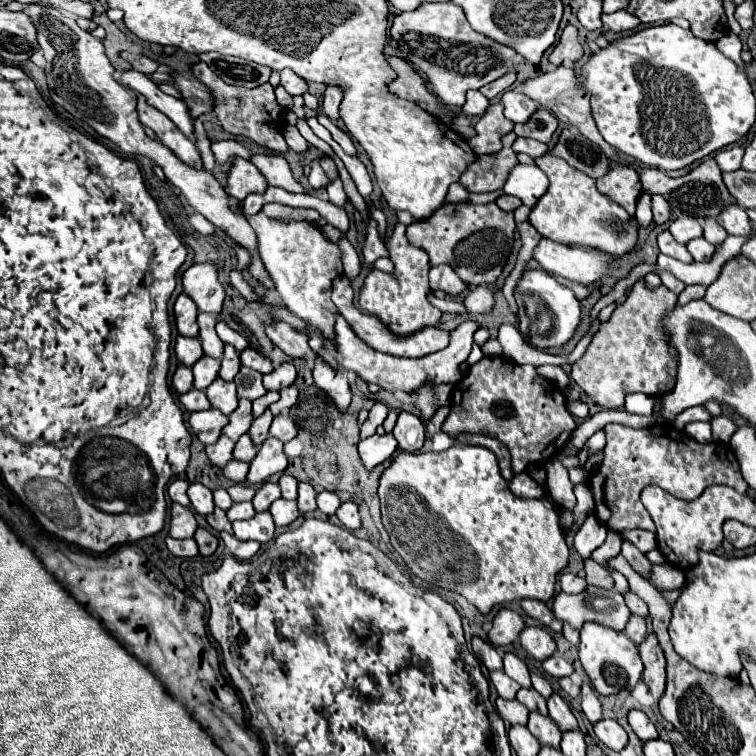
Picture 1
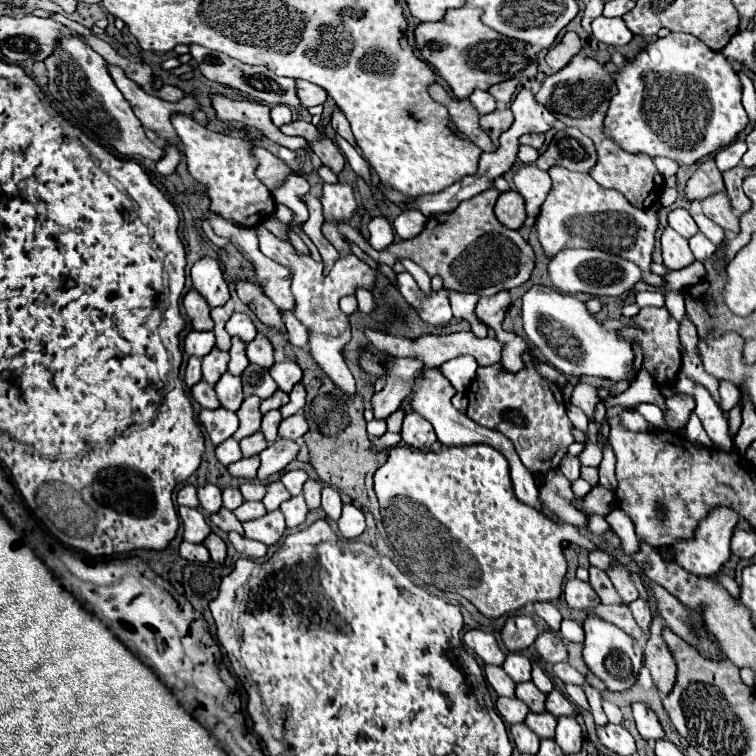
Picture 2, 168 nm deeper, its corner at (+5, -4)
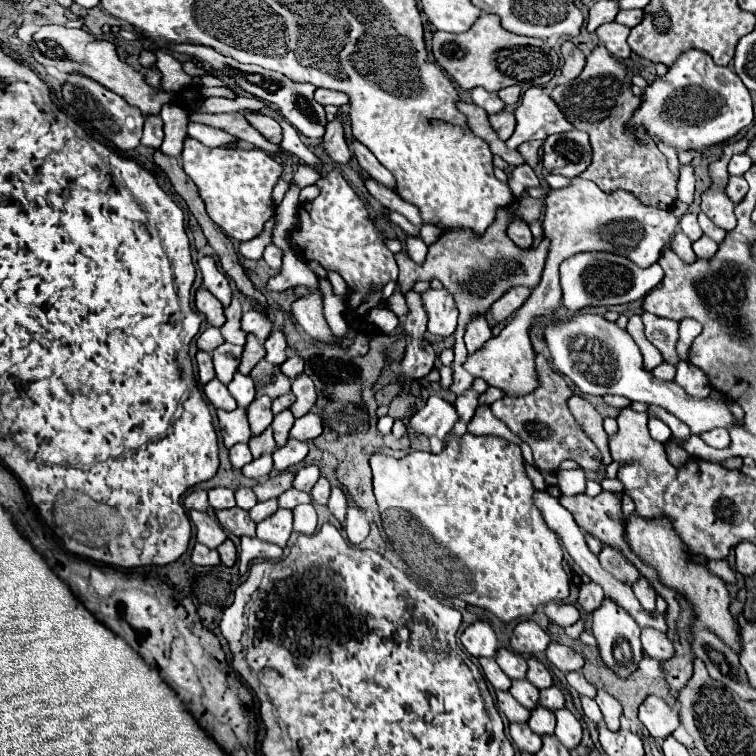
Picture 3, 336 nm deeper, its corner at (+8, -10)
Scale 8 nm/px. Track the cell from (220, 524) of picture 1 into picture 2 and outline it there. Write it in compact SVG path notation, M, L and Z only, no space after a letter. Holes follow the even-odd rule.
M221 508L219 512L211 514L211 522L213 522L215 526L219 526L221 530L225 530L225 532L235 530L235 532L243 534L243 526L241 526L241 522L239 522L237 516L235 516L231 510L227 510L227 508Z

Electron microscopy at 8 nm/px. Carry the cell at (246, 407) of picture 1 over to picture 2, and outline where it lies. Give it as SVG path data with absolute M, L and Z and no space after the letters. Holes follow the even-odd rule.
M247 396L237 412L241 424L239 424L239 430L235 432L235 440L241 440L241 438L247 438L251 434L255 434L259 428L261 428L261 418L263 414L259 412L259 404L261 404L261 398L259 396Z

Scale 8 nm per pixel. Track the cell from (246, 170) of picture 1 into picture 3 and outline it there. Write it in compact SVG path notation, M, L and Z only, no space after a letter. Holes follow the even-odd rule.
M186 136L184 140L184 150L182 150L182 168L186 176L198 186L198 192L206 204L206 212L212 218L212 222L228 236L234 240L252 240L258 236L264 228L264 224L274 216L274 202L272 202L272 186L282 174L282 164L270 158L262 150L244 150L244 148L234 148L234 146L220 146L220 148L208 148L202 142Z

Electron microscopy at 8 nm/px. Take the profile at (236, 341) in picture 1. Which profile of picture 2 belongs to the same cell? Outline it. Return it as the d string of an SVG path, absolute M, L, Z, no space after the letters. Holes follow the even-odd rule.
M235 312L231 316L231 320L227 322L227 332L231 336L243 338L243 342L251 342L257 336L257 328L255 328L253 320L247 314L239 314L239 312Z

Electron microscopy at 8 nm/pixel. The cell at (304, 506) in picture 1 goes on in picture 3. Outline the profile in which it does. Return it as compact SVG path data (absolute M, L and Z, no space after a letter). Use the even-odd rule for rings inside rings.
M320 478L320 480L314 484L310 496L312 496L312 502L314 502L314 504L326 504L326 502L328 502L328 496L330 496L330 482L328 482L326 478Z

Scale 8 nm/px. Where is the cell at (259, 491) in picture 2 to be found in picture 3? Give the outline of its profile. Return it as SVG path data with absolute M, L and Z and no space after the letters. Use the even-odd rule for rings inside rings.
M280 472L276 476L260 480L252 490L260 502L270 500L270 498L278 498L282 492L292 488L292 480L294 480L294 472Z

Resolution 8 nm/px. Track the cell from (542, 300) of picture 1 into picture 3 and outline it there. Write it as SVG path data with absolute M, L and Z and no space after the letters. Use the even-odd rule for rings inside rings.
M576 312L568 320L552 320L544 326L544 340L552 356L552 366L566 374L584 394L604 396L618 394L628 400L638 400L646 404L658 404L676 418L680 418L692 434L700 436L712 428L726 428L736 424L732 414L728 412L724 400L714 402L712 398L692 398L688 396L676 382L664 382L652 376L642 364L642 354L626 330L620 330L614 322L604 320L598 314Z

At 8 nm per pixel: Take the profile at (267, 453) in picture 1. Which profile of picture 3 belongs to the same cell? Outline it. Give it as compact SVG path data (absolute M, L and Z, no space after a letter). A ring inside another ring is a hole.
M288 438L288 442L272 452L272 460L274 460L274 470L284 472L296 464L300 464L308 454L308 444L306 442L298 442Z

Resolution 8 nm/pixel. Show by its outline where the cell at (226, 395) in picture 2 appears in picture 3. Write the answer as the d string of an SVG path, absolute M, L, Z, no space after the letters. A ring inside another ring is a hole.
M236 372L236 376L228 384L228 392L232 394L240 408L246 408L254 400L254 382L250 376Z

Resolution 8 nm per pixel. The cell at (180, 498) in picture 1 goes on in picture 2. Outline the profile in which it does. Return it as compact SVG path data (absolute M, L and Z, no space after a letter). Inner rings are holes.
M183 486L183 488L177 492L177 504L179 504L179 506L197 508L197 506L199 506L197 488L195 488L195 486Z

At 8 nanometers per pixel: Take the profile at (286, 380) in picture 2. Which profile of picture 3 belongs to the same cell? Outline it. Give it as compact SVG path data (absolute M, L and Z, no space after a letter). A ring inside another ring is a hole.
M292 356L284 364L280 364L280 368L286 376L292 376L292 380L294 380L296 376L300 376L304 372L304 360L298 358L298 356Z

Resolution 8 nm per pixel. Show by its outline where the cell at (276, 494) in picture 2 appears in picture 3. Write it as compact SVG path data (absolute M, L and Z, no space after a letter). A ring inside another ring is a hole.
M290 488L288 492L284 492L284 494L278 496L278 506L280 508L288 508L288 510L292 510L298 504L306 504L306 502L310 502L310 494L294 490L294 488Z

